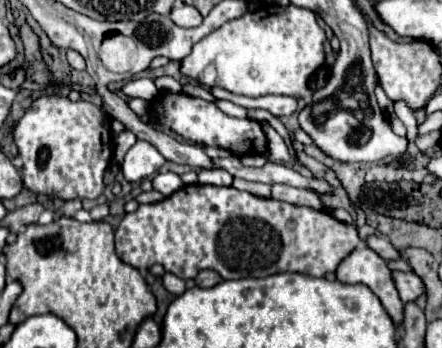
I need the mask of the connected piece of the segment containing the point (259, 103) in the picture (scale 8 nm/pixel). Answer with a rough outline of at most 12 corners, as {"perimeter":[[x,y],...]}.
{"perimeter":[[222,88],[212,94],[242,108],[264,108],[274,116],[296,112],[292,96],[248,98],[228,94]]}

